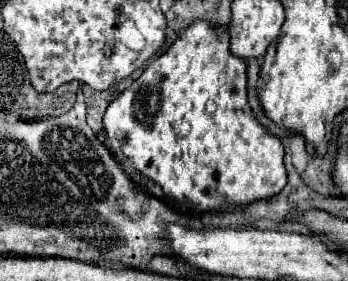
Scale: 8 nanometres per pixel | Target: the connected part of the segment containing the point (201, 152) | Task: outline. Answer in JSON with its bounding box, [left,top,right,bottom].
[103,19,287,211]

